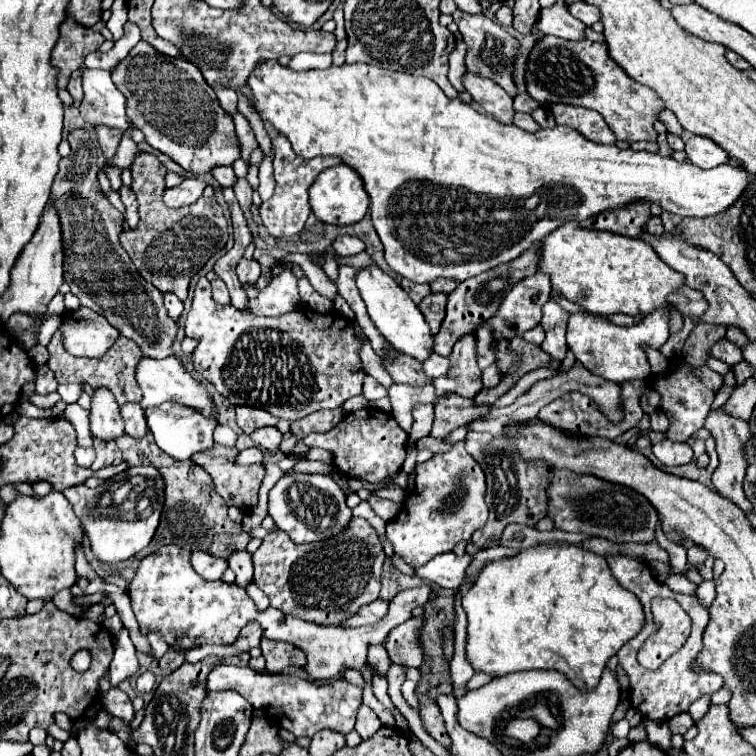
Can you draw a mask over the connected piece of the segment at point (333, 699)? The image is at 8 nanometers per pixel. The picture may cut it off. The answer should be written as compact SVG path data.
M216 665L212 673L208 673L206 691L220 691L220 689L238 691L254 709L264 709L266 713L270 713L274 723L280 721L282 725L282 715L284 715L286 719L290 719L288 729L296 737L312 737L316 731L322 729L334 729L340 733L352 731L356 721L356 711L362 703L362 687L342 679L326 685L314 685L294 675L254 673L250 667L236 667L236 665Z

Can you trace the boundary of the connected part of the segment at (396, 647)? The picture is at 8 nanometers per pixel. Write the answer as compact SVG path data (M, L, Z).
M410 617L406 623L394 627L386 637L386 649L394 663L420 667L420 617Z

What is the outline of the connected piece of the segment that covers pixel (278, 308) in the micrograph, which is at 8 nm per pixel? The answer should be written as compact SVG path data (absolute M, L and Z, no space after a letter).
M286 268L266 289L260 291L258 299L250 299L248 307L254 315L278 317L290 313L300 302L297 279L291 269Z

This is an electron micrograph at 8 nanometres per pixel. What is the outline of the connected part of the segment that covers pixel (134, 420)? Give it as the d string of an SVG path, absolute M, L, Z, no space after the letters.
M128 403L120 409L122 409L126 433L132 437L142 437L148 431L148 425L144 425L144 409L138 403Z

